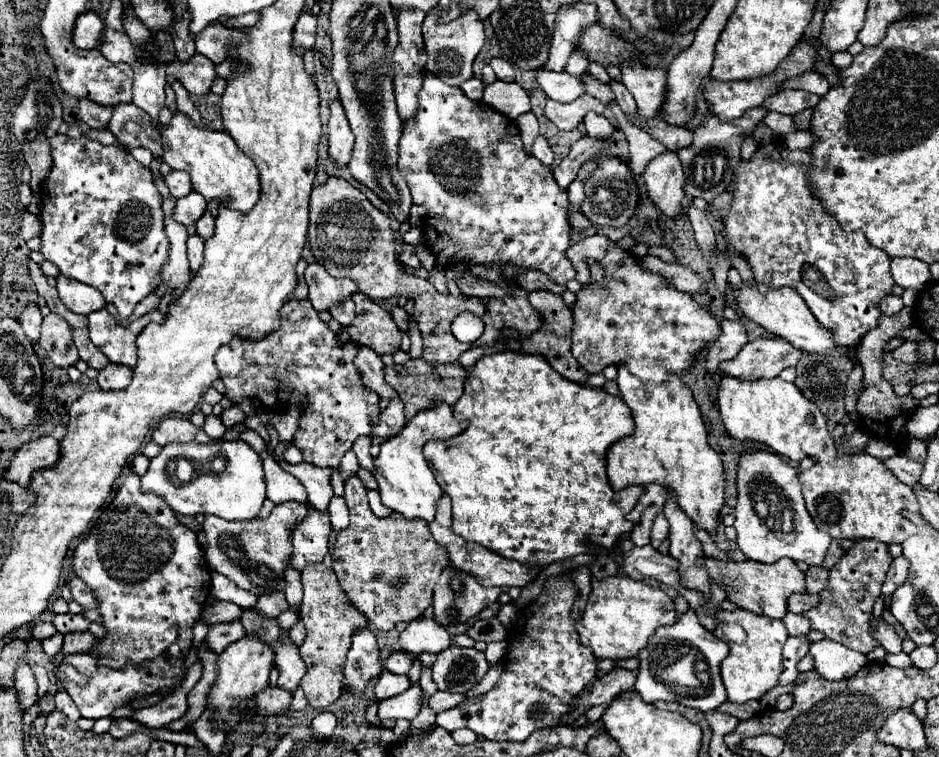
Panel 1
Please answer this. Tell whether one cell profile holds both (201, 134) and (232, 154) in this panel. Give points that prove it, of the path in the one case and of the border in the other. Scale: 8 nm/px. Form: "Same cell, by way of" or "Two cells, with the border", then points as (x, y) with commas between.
Same cell, by way of (228, 141)

